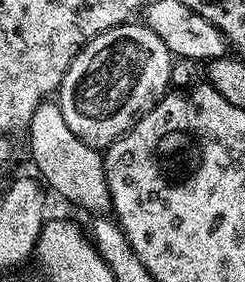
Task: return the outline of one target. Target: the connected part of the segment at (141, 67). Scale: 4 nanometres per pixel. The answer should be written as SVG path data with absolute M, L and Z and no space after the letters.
M141 22L121 24L88 40L71 62L59 89L67 126L92 148L108 148L166 95L173 63L174 57L163 46L163 38Z

